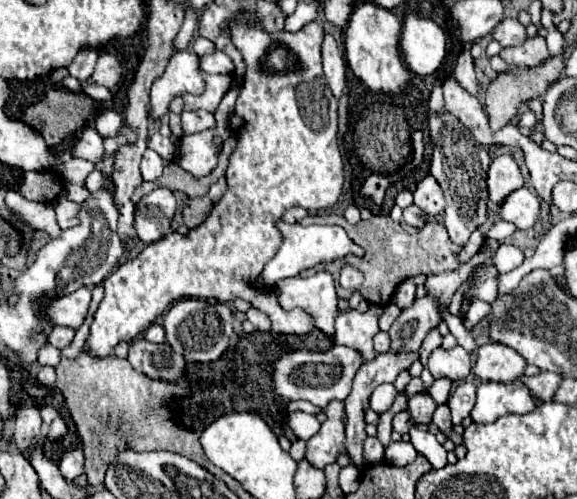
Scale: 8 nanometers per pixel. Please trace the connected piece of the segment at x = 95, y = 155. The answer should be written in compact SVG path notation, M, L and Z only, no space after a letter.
M86 125L80 131L78 139L74 141L72 155L80 157L80 159L86 159L90 163L98 163L98 159L102 159L102 151L104 151L102 137L98 135L98 131L94 131L92 125Z

